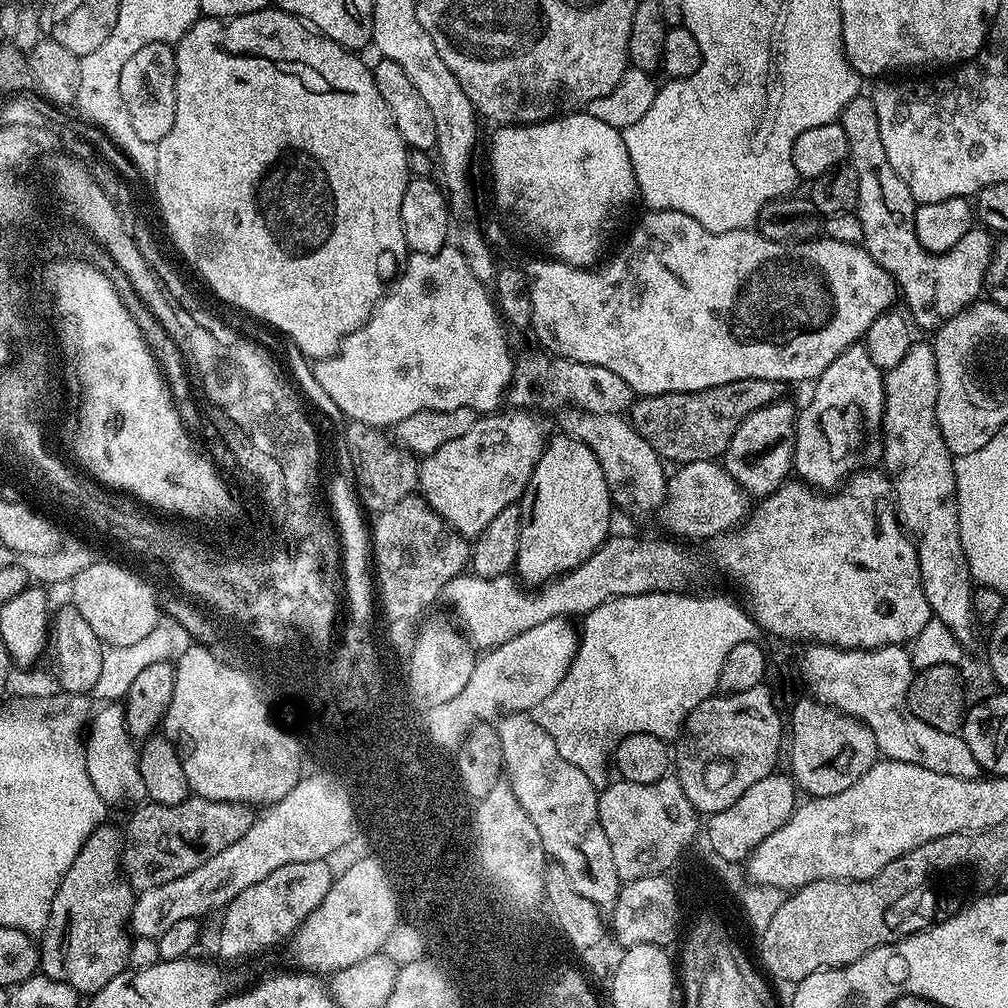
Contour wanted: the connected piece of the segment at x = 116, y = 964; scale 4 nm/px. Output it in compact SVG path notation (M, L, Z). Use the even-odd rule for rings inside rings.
M105 822L95 828L78 852L78 858L66 870L62 882L58 886L58 894L54 894L54 902L50 910L48 925L44 927L42 939L39 941L40 967L45 976L58 982L66 982L75 992L91 994L102 990L110 978L129 967L128 952L132 949L130 939L130 920L134 903L134 889L126 882L122 871L126 836L123 831L111 828L111 823Z

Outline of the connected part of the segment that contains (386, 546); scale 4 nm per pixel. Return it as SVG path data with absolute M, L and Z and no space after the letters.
M413 494L407 496L406 498L402 498L402 502L398 502L398 506L394 506L390 510L386 510L385 512L379 513L375 517L376 525L371 525L370 528L370 556L374 561L374 580L378 585L378 604L379 607L384 607L384 612L389 616L392 620L397 620L398 625L404 626L407 625L411 618L414 617L416 612L421 612L422 610L429 610L433 607L432 603L437 599L438 601L441 599L442 593L446 585L458 575L461 575L469 567L470 564L470 544L467 539L463 536L459 536L453 528L445 522L444 519L441 518L439 514L436 513L433 508L424 500L423 496L419 494Z

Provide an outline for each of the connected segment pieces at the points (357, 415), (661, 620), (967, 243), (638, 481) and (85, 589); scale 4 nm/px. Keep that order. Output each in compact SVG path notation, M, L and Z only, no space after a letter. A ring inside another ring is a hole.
M446 246L434 254L411 253L403 261L402 271L395 277L394 287L376 305L376 309L372 311L372 317L361 328L350 333L333 356L327 356L325 360L315 361L314 369L319 385L326 390L327 394L330 394L331 401L338 406L341 414L349 421L357 424L368 424L371 428L381 430L391 429L393 426L402 423L406 418L410 418L410 414L418 414L419 412L446 412L448 410L469 408L478 414L495 413L499 409L496 407L500 403L502 405L505 403L508 385L512 382L514 355L512 356L511 350L508 349L508 340L504 337L505 325L502 323L502 317L489 289L487 292L484 288L487 288L485 281L474 278L474 274L459 247Z
M677 590L618 596L588 613L583 617L576 656L566 678L542 705L558 754L578 766L596 789L603 790L610 783L610 757L621 740L639 732L654 734L665 742L671 741L671 736L679 737L690 713L713 695L726 654L738 642L757 639L756 621L741 608L724 596L687 596L684 590Z
M871 95L855 96L840 113L838 123L846 130L848 160L858 174L858 202L854 215L862 222L863 247L882 270L891 274L911 323L917 329L941 328L950 318L981 299L988 268L993 265L993 233L983 226L973 226L966 238L949 252L927 252L918 242L918 234L914 234L917 202L906 182L894 174L890 158L886 158L886 146L880 141L878 114Z
M564 410L559 413L560 416L560 428L559 431L566 436L573 436L578 438L582 442L586 442L586 446L590 446L590 450L594 450L594 458L598 458L598 462L602 466L602 474L606 474L606 486L610 490L612 495L613 505L617 509L620 508L624 512L632 511L636 516L648 516L651 512L659 513L664 507L664 498L668 495L668 481L669 477L664 476L664 468L666 468L665 461L660 459L660 455L652 449L650 442L646 442L646 438L642 438L642 434L638 434L638 430L632 428L631 423L624 416L615 416L614 414L590 414L589 412L581 412L579 410Z
M93 562L70 582L71 603L78 614L90 622L94 634L98 634L105 645L114 648L130 646L133 642L146 638L146 634L150 634L162 619L160 602L153 585L147 579L144 580L139 580L128 568Z

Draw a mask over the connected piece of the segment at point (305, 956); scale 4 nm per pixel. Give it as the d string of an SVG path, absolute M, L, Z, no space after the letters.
M364 860L344 880L332 882L326 898L322 898L322 906L314 910L290 941L297 969L331 974L354 966L354 962L362 962L362 958L370 958L375 952L383 952L380 940L385 940L391 920L396 920L396 896L392 896L384 873L376 860Z

